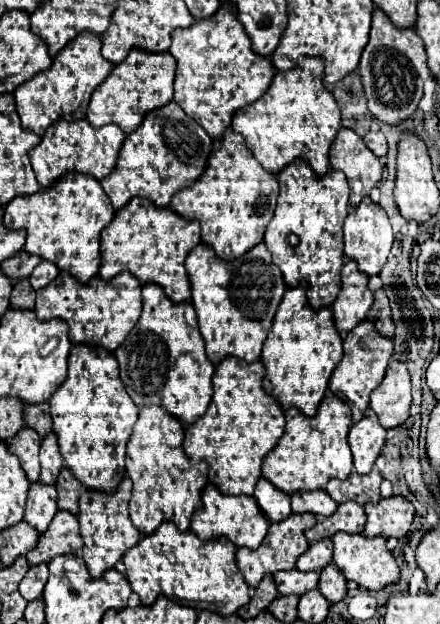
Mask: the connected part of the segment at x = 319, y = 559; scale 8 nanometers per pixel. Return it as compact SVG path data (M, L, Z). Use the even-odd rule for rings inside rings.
M317 541L313 543L299 559L297 559L297 569L299 571L321 571L331 563L333 557L333 541Z

